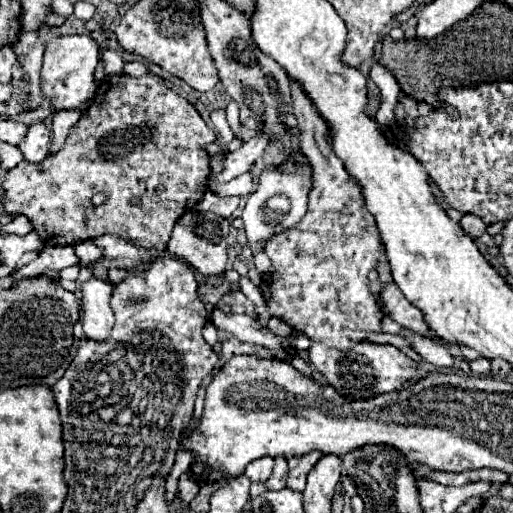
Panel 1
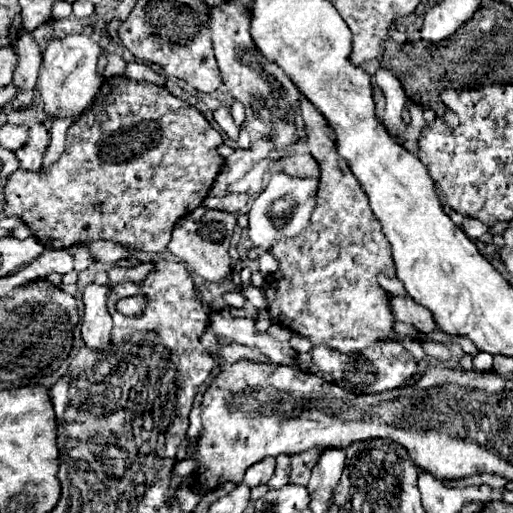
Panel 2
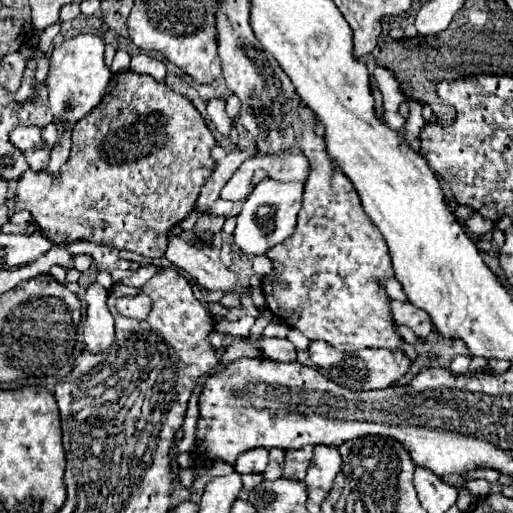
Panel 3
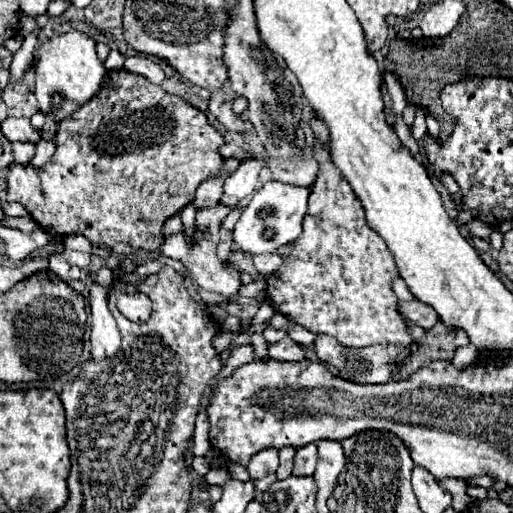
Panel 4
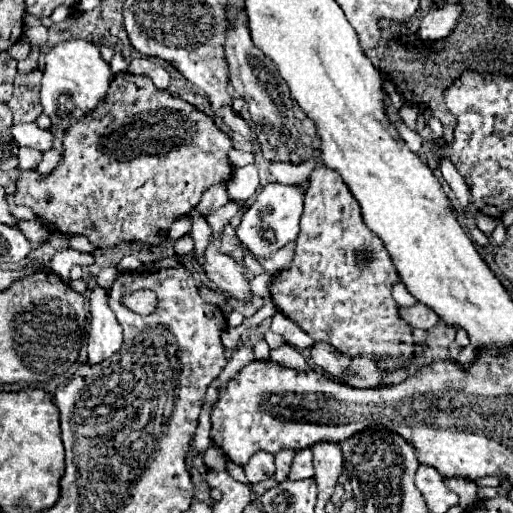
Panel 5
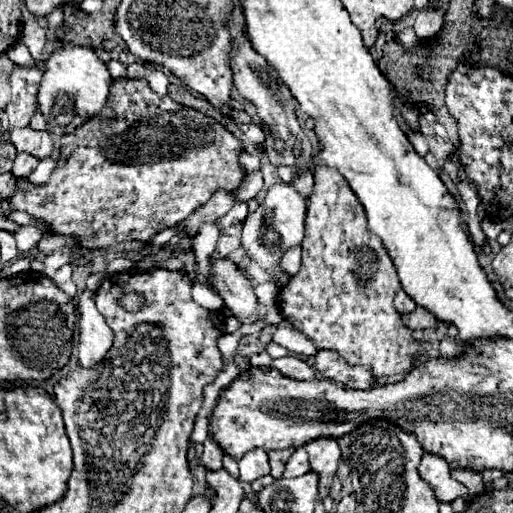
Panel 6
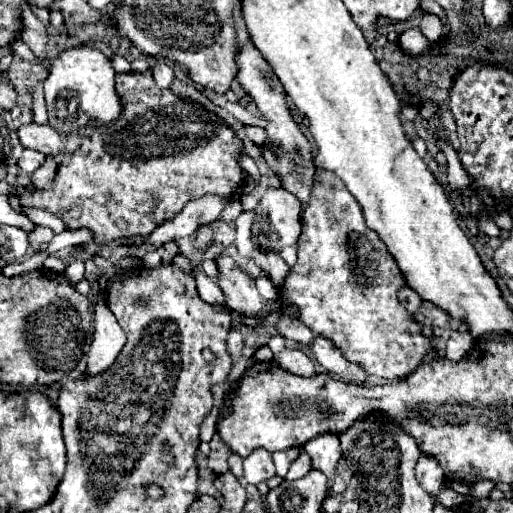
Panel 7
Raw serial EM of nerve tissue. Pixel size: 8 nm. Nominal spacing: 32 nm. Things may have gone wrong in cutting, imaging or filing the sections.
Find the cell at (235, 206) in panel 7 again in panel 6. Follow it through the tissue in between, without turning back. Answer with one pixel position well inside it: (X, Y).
(239, 211)

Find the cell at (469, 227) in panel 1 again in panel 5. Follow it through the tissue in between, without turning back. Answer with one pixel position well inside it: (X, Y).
(485, 224)

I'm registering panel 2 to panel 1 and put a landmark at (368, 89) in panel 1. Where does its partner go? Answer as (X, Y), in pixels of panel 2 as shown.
(371, 91)

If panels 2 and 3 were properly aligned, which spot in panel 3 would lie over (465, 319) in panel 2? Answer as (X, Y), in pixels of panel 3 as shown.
(460, 325)

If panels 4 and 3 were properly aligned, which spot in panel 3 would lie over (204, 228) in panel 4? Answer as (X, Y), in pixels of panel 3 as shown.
(205, 235)

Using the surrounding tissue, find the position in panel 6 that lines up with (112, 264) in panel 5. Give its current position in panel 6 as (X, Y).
(103, 266)

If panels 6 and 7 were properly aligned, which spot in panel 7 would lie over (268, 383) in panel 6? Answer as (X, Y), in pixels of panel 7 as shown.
(270, 378)

